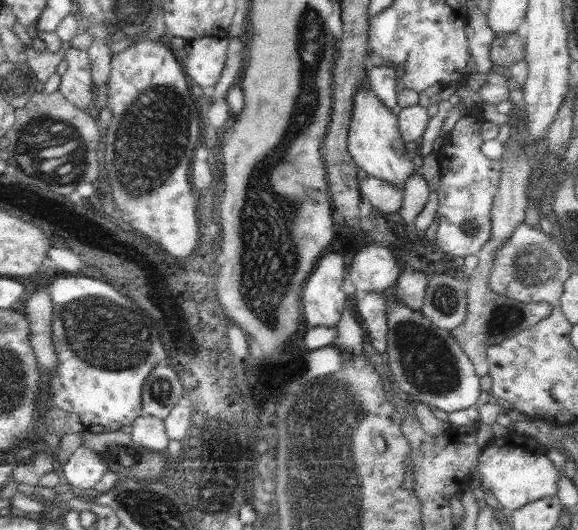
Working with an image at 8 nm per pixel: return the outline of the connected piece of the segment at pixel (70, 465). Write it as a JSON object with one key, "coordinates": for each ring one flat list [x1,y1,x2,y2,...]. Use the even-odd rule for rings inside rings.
{"coordinates":[[83,444,63,464,63,477,67,479,68,485,88,493,93,492,93,487,107,471,108,467,101,462,101,456]]}

